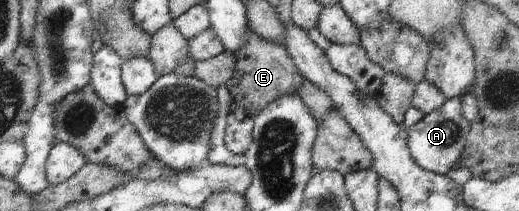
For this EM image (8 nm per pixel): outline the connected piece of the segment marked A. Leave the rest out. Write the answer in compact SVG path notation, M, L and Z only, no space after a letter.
M447 99L438 109L426 114L423 120L412 124L408 131L408 147L411 156L421 168L445 175L456 168L470 131L470 122L463 117L461 99Z

